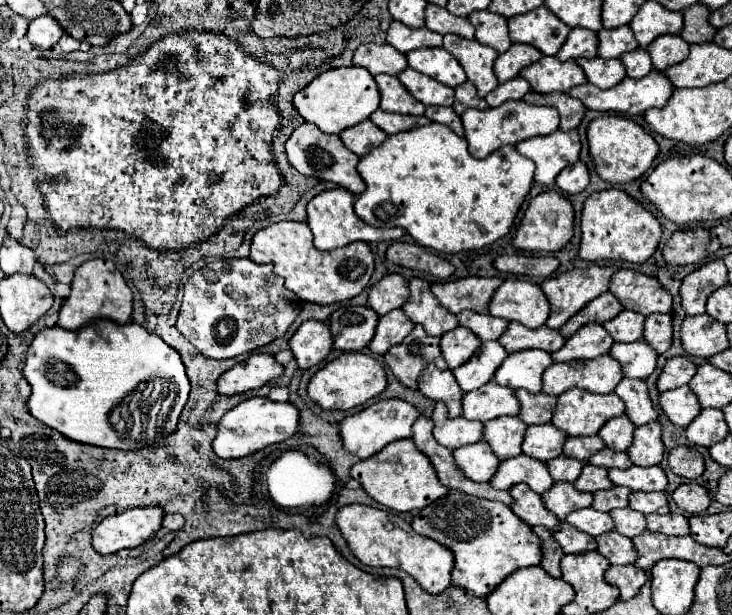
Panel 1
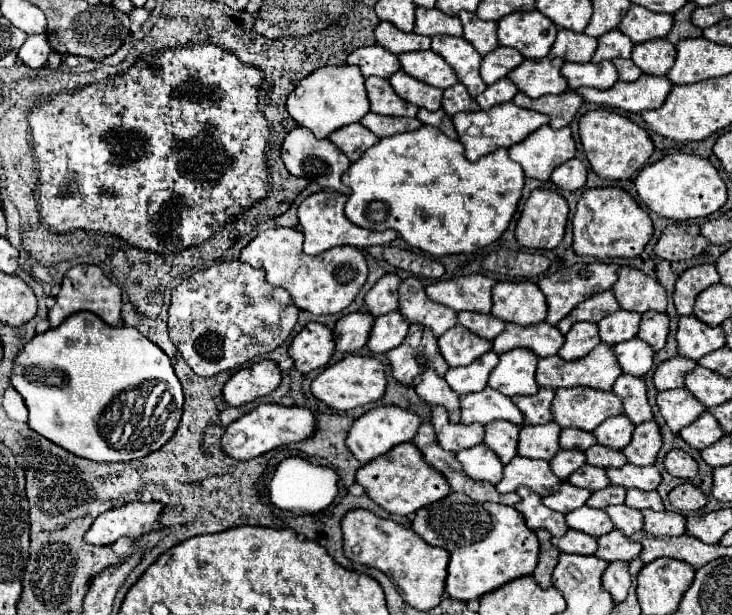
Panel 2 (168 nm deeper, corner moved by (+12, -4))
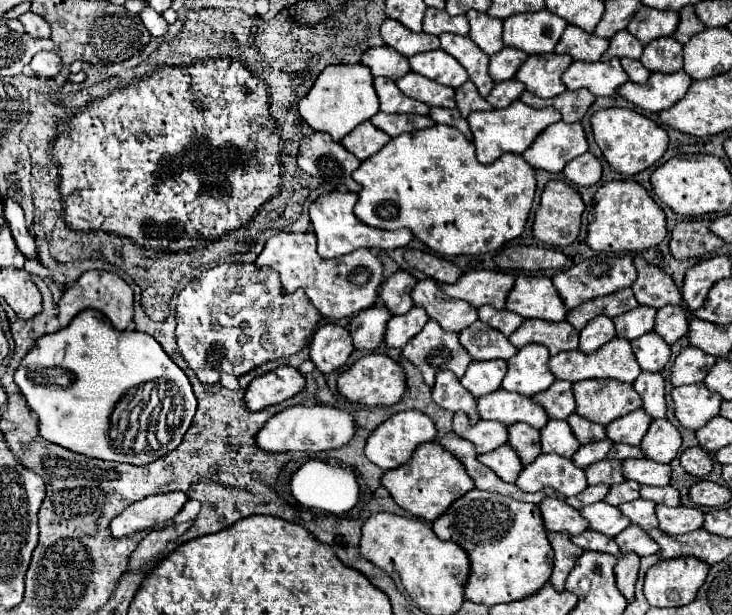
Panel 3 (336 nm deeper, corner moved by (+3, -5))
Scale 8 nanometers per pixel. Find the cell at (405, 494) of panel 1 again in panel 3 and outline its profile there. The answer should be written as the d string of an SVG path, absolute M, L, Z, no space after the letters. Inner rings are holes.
M435 441L423 443L411 457L409 463L401 465L399 469L387 471L383 475L383 487L391 493L397 505L401 505L405 511L409 511L413 517L435 521L439 515L447 511L447 507L457 501L467 491L475 489L473 479L465 473L465 467L457 463L453 453L449 453L443 445L437 445Z

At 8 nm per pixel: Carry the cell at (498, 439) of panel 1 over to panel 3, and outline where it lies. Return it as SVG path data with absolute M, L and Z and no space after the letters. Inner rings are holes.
M513 423L507 429L509 429L509 445L519 453L521 463L523 465L533 463L537 459L537 455L541 453L539 431L525 423Z

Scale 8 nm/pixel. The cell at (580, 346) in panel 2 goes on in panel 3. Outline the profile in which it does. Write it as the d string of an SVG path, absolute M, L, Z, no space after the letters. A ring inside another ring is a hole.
M595 317L595 319L589 321L589 325L585 325L585 329L581 331L579 349L581 349L583 353L593 353L593 351L597 351L601 345L605 345L607 341L611 341L613 337L615 337L613 319L609 319L609 317Z

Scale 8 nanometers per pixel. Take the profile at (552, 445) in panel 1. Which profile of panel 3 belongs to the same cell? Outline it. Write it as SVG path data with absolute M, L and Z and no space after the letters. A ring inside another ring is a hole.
M551 419L545 429L541 429L541 449L543 453L557 453L561 457L571 457L579 449L579 441L569 429L567 421Z

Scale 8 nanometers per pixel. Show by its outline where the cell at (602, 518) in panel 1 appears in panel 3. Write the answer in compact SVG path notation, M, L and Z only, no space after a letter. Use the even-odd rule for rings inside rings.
M605 501L583 507L581 515L589 521L589 529L599 531L599 533L603 533L607 537L615 537L615 535L619 535L623 529L627 529L631 525L631 521L619 511L619 507L609 505Z

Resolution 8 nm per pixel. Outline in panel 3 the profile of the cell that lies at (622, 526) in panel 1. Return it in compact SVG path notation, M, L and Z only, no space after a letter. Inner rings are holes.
M635 499L629 503L623 503L621 513L625 517L631 519L633 525L639 525L641 529L649 531L653 527L657 527L657 517L655 517L655 503L647 501L647 499Z

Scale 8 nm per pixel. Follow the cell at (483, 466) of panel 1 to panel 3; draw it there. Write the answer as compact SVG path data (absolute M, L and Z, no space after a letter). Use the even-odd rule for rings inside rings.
M501 445L485 455L479 455L479 461L489 469L493 469L507 483L515 483L523 469L521 459L517 457L515 449L511 449L511 445Z

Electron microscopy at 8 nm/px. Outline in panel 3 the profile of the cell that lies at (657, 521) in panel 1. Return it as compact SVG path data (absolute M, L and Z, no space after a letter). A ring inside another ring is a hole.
M657 505L657 517L659 529L667 535L683 535L703 527L703 511L699 511L697 507Z

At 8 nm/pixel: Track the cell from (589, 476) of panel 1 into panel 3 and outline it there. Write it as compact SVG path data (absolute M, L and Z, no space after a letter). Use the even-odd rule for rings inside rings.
M613 459L597 461L597 463L589 465L585 469L585 473L587 473L587 483L589 485L597 485L597 483L615 485L615 483L625 481L623 471L621 471L621 461L613 461Z

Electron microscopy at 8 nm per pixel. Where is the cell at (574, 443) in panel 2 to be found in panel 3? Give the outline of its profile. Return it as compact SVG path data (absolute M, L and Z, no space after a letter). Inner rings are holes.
M571 413L571 415L567 417L567 423L571 425L571 429L573 429L575 437L581 441L581 445L591 443L591 441L601 441L601 439L605 439L605 427L603 427L603 425L597 425L597 423L593 423L593 421L589 421L589 419L583 419L583 417L577 415L577 413Z

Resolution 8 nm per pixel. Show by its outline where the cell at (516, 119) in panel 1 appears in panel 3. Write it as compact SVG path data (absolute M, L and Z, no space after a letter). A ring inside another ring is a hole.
M521 99L513 101L513 105L505 109L493 109L493 111L473 111L467 121L473 131L473 143L477 147L477 161L479 163L493 163L503 153L523 153L531 147L531 143L537 139L539 133L543 133L549 125L557 123L561 119L561 113L557 109L533 109L525 105Z

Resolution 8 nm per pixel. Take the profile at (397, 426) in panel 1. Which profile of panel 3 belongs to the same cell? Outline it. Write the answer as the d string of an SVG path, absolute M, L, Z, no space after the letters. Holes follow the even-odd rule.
M403 411L403 413L395 413L393 417L389 417L385 423L381 423L373 433L371 437L367 439L367 445L365 445L365 455L371 463L375 463L377 467L381 467L383 471L391 471L391 469L397 469L401 465L405 465L413 451L421 445L421 443L427 443L427 441L433 441L437 437L437 429L433 425L433 419L427 417L425 413L421 411Z

